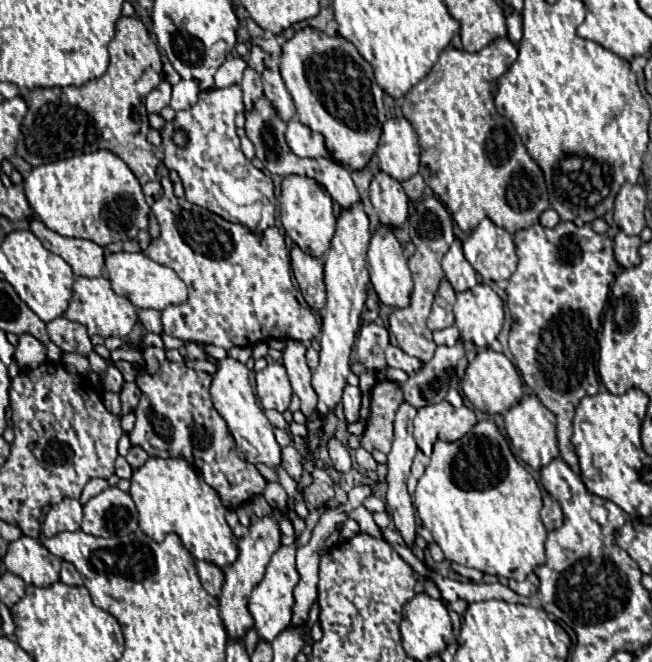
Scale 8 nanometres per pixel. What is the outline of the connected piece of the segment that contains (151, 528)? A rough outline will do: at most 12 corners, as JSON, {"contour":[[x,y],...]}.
{"contour":[[150,457],[130,495],[140,529],[176,533],[222,569],[236,537],[218,493],[184,459]]}

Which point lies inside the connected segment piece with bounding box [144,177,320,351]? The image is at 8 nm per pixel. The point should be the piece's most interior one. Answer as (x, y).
(240, 292)

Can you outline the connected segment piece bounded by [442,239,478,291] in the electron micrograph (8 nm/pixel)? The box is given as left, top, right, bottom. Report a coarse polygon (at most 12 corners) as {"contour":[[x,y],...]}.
{"contour":[[454,239],[442,259],[454,291],[468,291],[478,283],[476,271]]}

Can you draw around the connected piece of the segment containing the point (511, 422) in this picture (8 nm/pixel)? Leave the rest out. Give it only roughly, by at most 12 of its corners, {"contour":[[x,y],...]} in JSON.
{"contour":[[536,395],[504,413],[516,457],[540,469],[558,457],[554,415]]}

